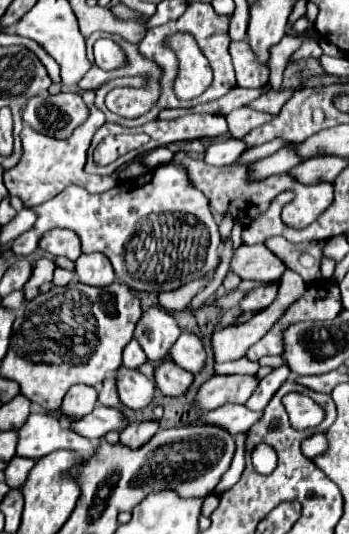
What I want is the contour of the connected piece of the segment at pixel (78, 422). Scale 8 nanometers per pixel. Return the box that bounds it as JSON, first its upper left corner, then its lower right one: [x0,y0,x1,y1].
[51,407,125,439]

